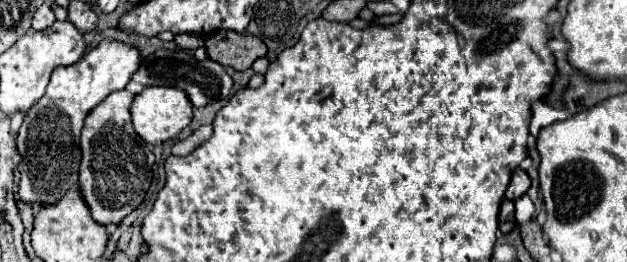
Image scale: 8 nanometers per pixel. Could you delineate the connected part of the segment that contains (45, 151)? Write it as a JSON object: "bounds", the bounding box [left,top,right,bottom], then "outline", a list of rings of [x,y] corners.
{"bounds":[18,40,140,202],"outline":[[[102,40],[96,48],[84,54],[80,62],[72,66],[62,66],[54,70],[44,98],[28,110],[20,134],[18,134],[18,154],[20,154],[20,198],[24,202],[58,202],[66,190],[78,182],[80,166],[80,130],[88,112],[98,106],[110,92],[122,90],[132,74],[140,66],[140,50],[136,46]]]}

